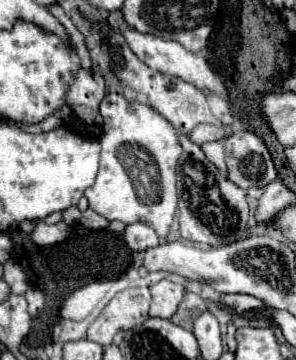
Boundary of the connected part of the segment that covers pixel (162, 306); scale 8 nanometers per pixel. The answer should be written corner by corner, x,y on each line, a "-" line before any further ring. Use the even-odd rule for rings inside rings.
169,279
159,281
157,285
151,287
151,297
153,297
153,299
151,299
149,315
151,315
151,317
169,319
169,317
177,311
183,295
185,295
185,287
183,287
183,285
173,283
173,281
169,281

